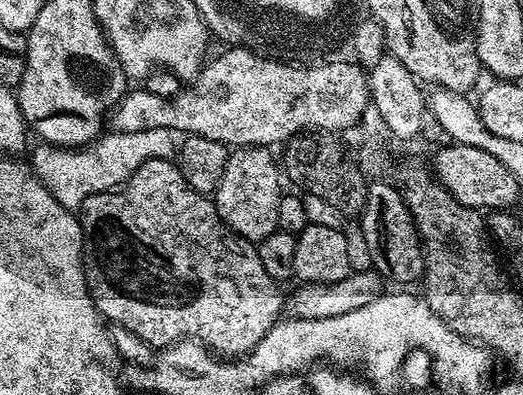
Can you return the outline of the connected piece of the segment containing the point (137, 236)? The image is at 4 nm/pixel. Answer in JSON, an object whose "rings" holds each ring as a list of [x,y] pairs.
{"rings":[[[173,159],[144,162],[121,188],[92,194],[82,203],[80,223],[82,230],[94,230],[92,242],[84,242],[84,250],[92,250],[92,258],[106,268],[106,274],[128,290],[136,290],[136,284],[158,284],[162,282],[160,278],[178,278],[162,284],[186,284],[192,288],[186,290],[190,292],[190,304],[101,304],[98,307],[111,325],[126,327],[155,350],[189,338],[199,340],[223,358],[241,358],[254,349],[256,342],[283,315],[284,292],[282,296],[279,281],[264,270],[257,247],[226,227],[213,199],[192,190]]]}

